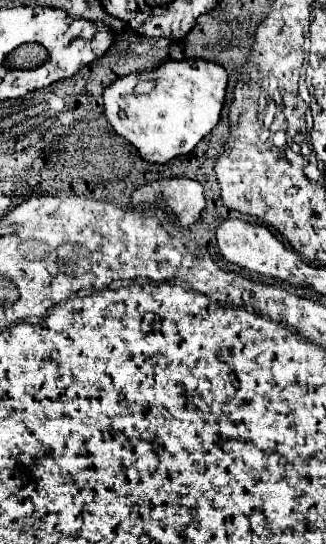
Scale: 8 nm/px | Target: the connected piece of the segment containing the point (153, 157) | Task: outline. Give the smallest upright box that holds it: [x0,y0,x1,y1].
[105,58,227,164]

